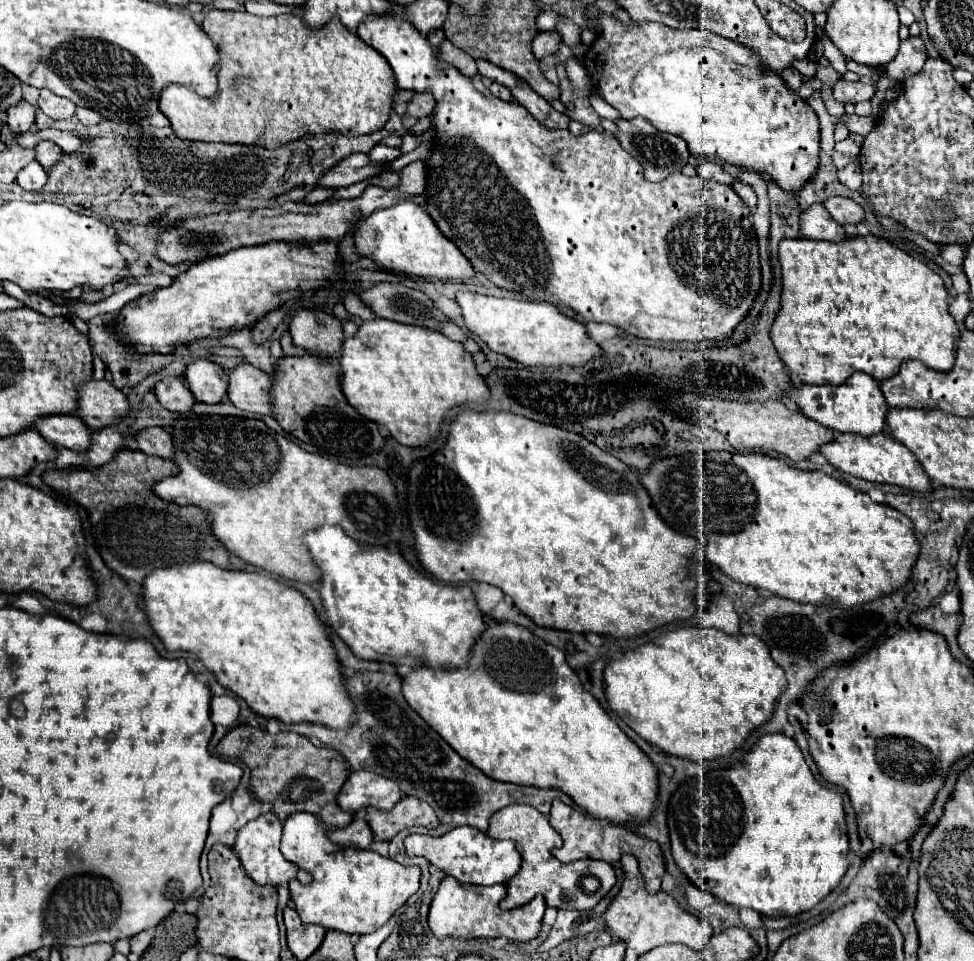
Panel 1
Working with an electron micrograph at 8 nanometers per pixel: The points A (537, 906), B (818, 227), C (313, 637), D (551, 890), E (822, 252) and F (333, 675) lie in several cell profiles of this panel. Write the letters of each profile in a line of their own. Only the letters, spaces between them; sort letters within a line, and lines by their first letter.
A
B
C F
D
E

